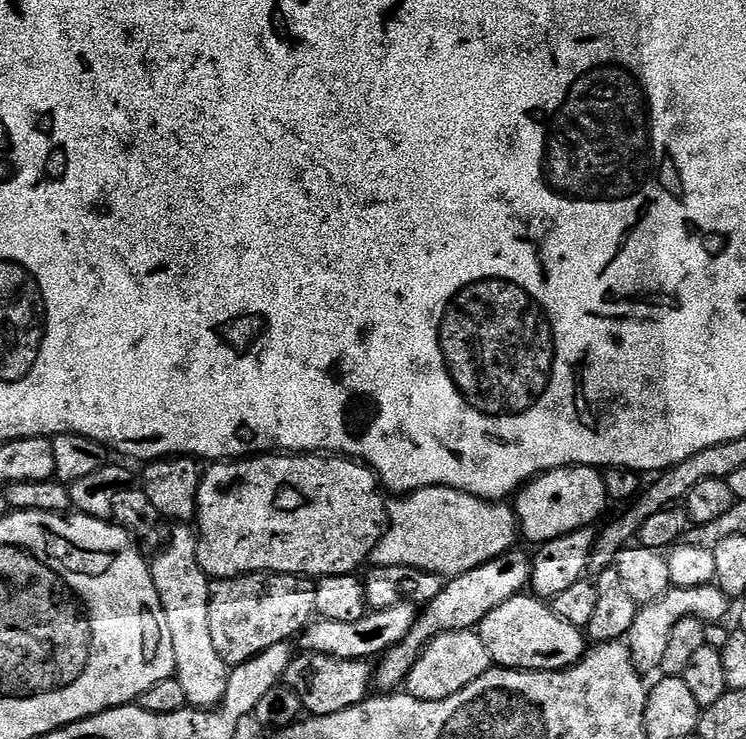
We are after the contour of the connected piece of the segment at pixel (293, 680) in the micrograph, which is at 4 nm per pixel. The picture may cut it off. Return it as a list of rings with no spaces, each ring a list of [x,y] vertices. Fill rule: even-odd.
[[[304,652],[293,655],[286,670],[283,683],[298,698],[302,698],[305,713],[314,716],[338,714],[338,710],[347,710],[367,700],[374,688],[374,668],[367,660],[339,660],[326,654]]]

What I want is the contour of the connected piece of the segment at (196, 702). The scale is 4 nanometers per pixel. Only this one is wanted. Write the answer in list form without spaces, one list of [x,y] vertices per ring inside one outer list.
[[[180,522],[171,529],[167,543],[157,555],[157,560],[151,561],[152,581],[158,590],[158,598],[164,607],[166,623],[170,625],[170,638],[174,638],[174,662],[176,663],[176,680],[182,682],[189,705],[193,708],[211,710],[224,700],[228,689],[228,673],[230,666],[218,658],[218,650],[214,650],[214,641],[210,639],[210,578],[205,574],[200,564],[200,546],[198,532],[195,527]]]

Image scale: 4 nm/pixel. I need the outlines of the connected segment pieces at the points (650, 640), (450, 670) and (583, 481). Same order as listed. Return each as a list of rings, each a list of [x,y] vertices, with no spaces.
[[[707,584],[701,588],[669,588],[668,592],[658,602],[645,604],[634,618],[634,626],[630,626],[626,643],[632,652],[632,661],[637,672],[649,674],[656,672],[662,662],[662,654],[666,654],[666,641],[670,638],[670,630],[678,626],[678,622],[687,616],[693,616],[704,621],[705,625],[713,626],[728,612],[730,601],[722,594],[722,590]]]
[[[479,631],[443,632],[427,644],[420,657],[414,662],[406,681],[406,691],[409,696],[419,700],[438,702],[442,698],[450,698],[450,694],[458,694],[458,690],[482,678],[482,674],[486,674],[491,667],[493,662],[490,658],[490,650],[482,646]]]
[[[573,466],[542,472],[535,480],[529,480],[515,493],[514,511],[521,537],[533,540],[539,546],[554,538],[562,538],[574,530],[593,527],[596,519],[610,507],[604,477],[595,468]]]

